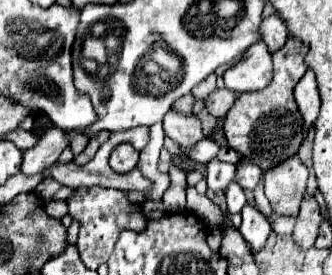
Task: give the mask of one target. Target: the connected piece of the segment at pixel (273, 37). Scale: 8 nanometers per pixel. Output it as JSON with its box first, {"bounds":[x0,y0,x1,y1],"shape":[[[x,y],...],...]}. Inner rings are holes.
{"bounds":[261,16,289,52],"shape":[[[269,16],[261,22],[261,40],[267,44],[269,52],[277,52],[279,48],[285,46],[287,38],[289,38],[289,30],[285,26],[285,22],[279,18],[279,16]]]}

